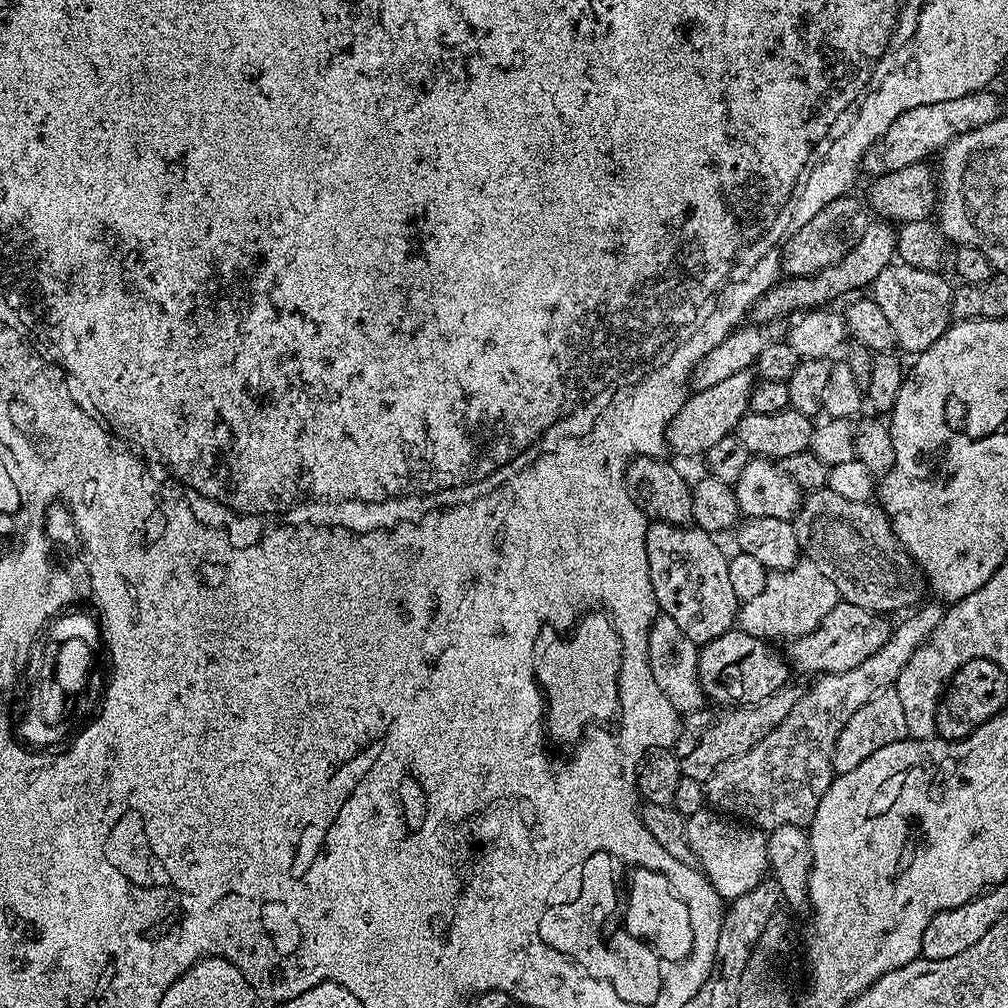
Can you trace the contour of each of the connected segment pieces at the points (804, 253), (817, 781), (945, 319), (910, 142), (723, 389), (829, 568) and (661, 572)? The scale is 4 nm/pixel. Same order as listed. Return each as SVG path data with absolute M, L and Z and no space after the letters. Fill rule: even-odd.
M852 194L839 196L834 202L822 206L822 210L818 210L818 214L814 214L814 218L810 218L810 222L802 226L802 230L798 230L784 241L778 256L781 269L789 277L813 276L826 270L826 266L834 266L842 258L846 258L850 250L854 250L858 238L862 238L866 230L869 219L870 212L863 199L855 200Z
M921 603L915 609L916 616L905 615L903 617L905 620L900 625L898 623L895 625L891 638L882 650L878 650L876 654L870 654L870 658L866 658L866 662L861 662L859 666L854 666L854 670L821 675L817 679L820 681L809 692L805 691L801 695L794 710L790 710L790 714L786 714L783 722L774 726L774 730L770 730L770 734L766 734L766 738L758 742L758 746L746 750L746 754L741 756L730 757L726 763L713 770L704 784L707 803L721 813L739 818L761 830L771 830L783 824L793 824L799 828L811 824L818 810L818 802L822 802L822 794L826 794L826 790L832 785L834 775L832 755L838 734L842 734L846 722L850 722L850 718L854 718L854 714L858 714L858 710L862 710L862 706L866 706L870 698L874 698L885 688L895 685L902 666L910 662L914 650L918 650L918 646L923 644L942 622L945 609L928 603Z
M893 262L874 278L870 285L870 298L878 302L882 315L890 321L890 327L894 329L899 351L919 354L926 351L948 328L952 317L953 285L944 281L945 277L938 272L918 270L909 264Z
M992 90L974 92L962 98L950 98L946 102L930 102L930 106L914 106L914 110L903 112L892 123L890 130L886 130L886 134L882 134L869 146L862 161L863 171L868 171L869 177L875 178L927 161L931 152L939 153L951 140L999 120L1001 116L1000 100Z
M751 371L730 374L730 378L718 382L718 386L706 386L706 390L692 392L684 405L670 418L664 438L669 449L672 448L680 456L696 456L707 454L710 446L714 446L721 438L733 435L742 417L747 416L750 409L750 394L754 376Z
M828 487L820 488L817 492L807 493L801 499L800 509L796 512L792 525L798 534L801 553L807 560L814 562L814 566L818 566L818 570L822 570L822 574L826 574L830 582L834 582L841 600L854 606L862 606L862 610L889 614L888 612L903 613L925 599L924 574L916 565L915 558L904 549L902 542L894 534L892 524L879 503L849 502L848 499L834 494L834 490Z
M665 520L649 523L644 535L646 562L650 574L650 586L654 590L657 609L663 615L674 618L682 634L697 646L709 644L714 638L733 631L738 620L738 601L730 583L728 556L716 545L717 537L695 526L668 524Z

